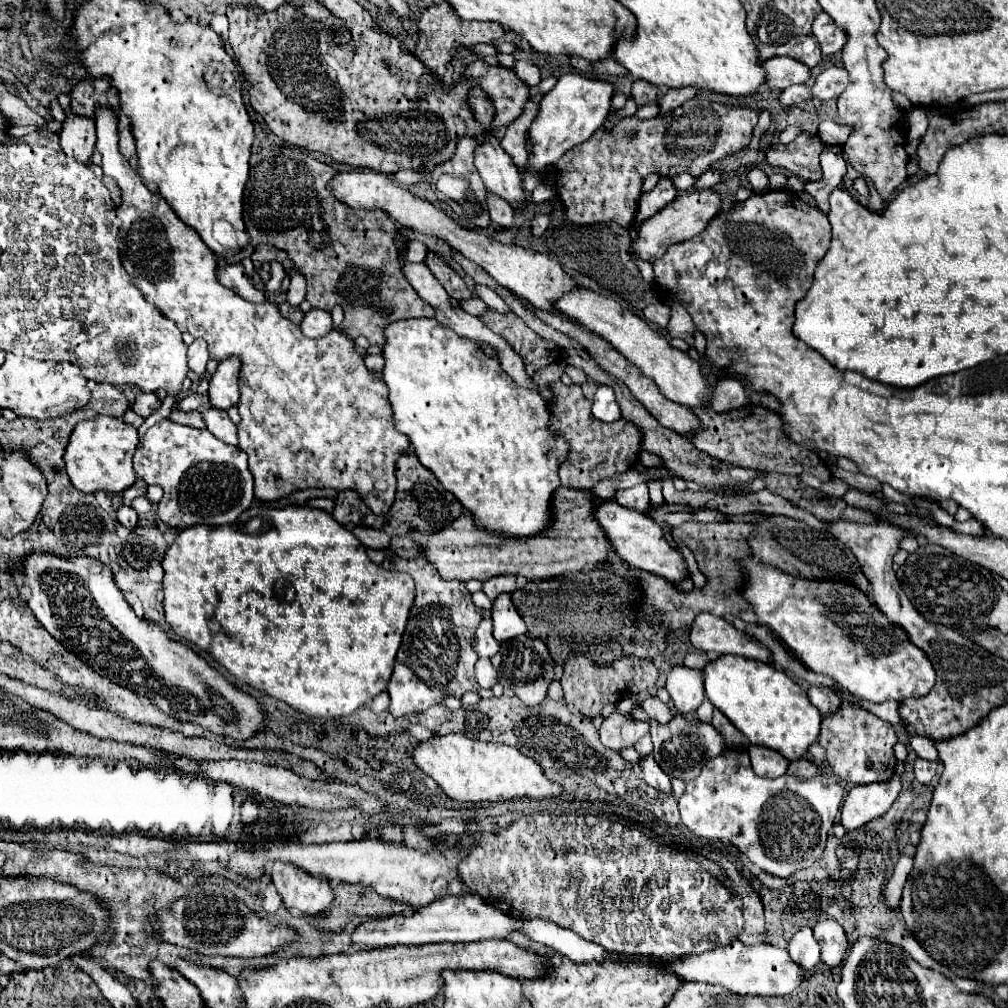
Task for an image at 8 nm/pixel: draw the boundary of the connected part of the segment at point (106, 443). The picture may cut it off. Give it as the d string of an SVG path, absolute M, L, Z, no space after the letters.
M97 416L93 420L79 422L65 448L65 466L71 484L81 492L109 492L119 494L137 482L133 470L133 454L139 444L139 432L135 426L111 416Z

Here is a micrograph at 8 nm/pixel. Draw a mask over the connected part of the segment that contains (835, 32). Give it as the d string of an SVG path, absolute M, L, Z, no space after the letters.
M821 12L815 20L813 20L813 34L821 44L821 52L823 56L831 56L835 52L841 52L841 48L845 46L845 32L841 28L835 26L835 22L831 20L831 16L827 16L825 12Z

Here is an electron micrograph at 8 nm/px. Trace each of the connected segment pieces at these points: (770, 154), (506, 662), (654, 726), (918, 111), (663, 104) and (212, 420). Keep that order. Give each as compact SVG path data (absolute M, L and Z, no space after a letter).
M801 132L789 144L771 144L765 148L765 160L769 166L785 168L787 172L815 182L821 178L819 154L825 150L825 144L811 136L809 132Z
M517 636L515 640L507 640L501 642L499 652L491 658L495 670L497 670L497 682L511 686L513 694L519 696L519 700L523 700L523 704L527 706L537 706L543 702L547 688L553 680L553 670L555 670L555 662L551 660L545 644L537 638L531 636Z
M675 716L665 726L651 720L651 738L653 738L653 746L655 746L655 752L653 752L655 762L671 778L681 778L681 780L697 778L701 768L707 764L707 760L711 760L725 748L725 738L719 730L715 730L711 724L703 724L689 716Z
M915 108L907 114L907 138L921 138L929 126L929 114L923 108Z
M681 88L681 90L667 90L665 96L659 100L659 114L667 114L671 110L675 110L677 106L681 106L683 102L687 102L689 98L693 98L697 94L695 88Z
M207 408L203 412L203 420L207 424L207 430L223 440L225 444L231 444L235 446L237 444L237 426L231 422L231 418L227 416L225 410L219 410L219 408Z

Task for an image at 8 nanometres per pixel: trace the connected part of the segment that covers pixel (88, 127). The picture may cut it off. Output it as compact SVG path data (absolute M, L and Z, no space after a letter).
M69 94L67 96L59 96L59 104L65 110L65 122L63 122L63 130L59 134L61 150L67 156L87 164L95 172L95 176L101 178L103 176L101 166L95 166L91 162L93 150L95 150L95 140L97 140L95 122L91 118L87 118L87 116L71 116L71 112L67 112L69 100L71 100Z

